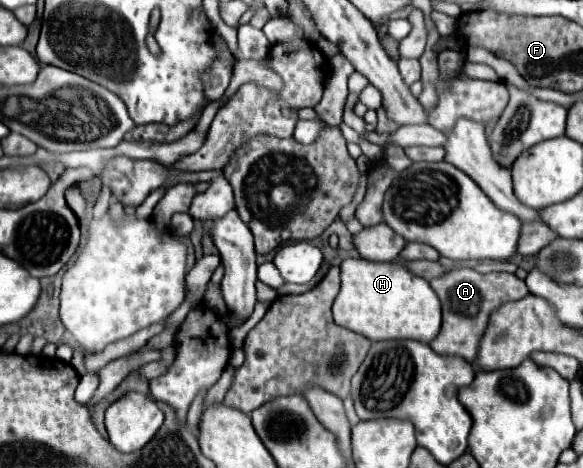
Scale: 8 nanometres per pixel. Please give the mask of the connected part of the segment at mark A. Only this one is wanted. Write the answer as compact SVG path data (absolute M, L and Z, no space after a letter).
M456 269L444 277L430 281L432 289L442 303L442 327L440 333L430 341L430 347L440 355L460 355L466 361L474 361L478 351L480 335L488 325L488 315L498 303L516 301L528 295L528 287L516 275L510 273L488 273L482 275L474 269Z

